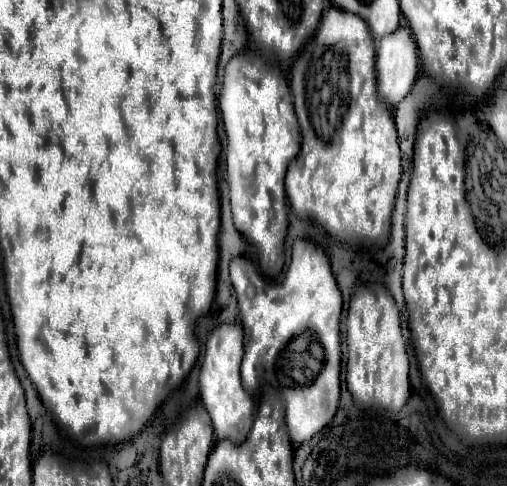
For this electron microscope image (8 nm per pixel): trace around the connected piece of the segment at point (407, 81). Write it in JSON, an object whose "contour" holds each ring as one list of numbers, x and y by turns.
{"contour":[[402,24,398,30,386,34,378,42,376,72,378,72,378,94,390,108,396,106,412,90,420,74,420,54,416,50,416,42,412,42,412,30,408,30,408,24]]}

